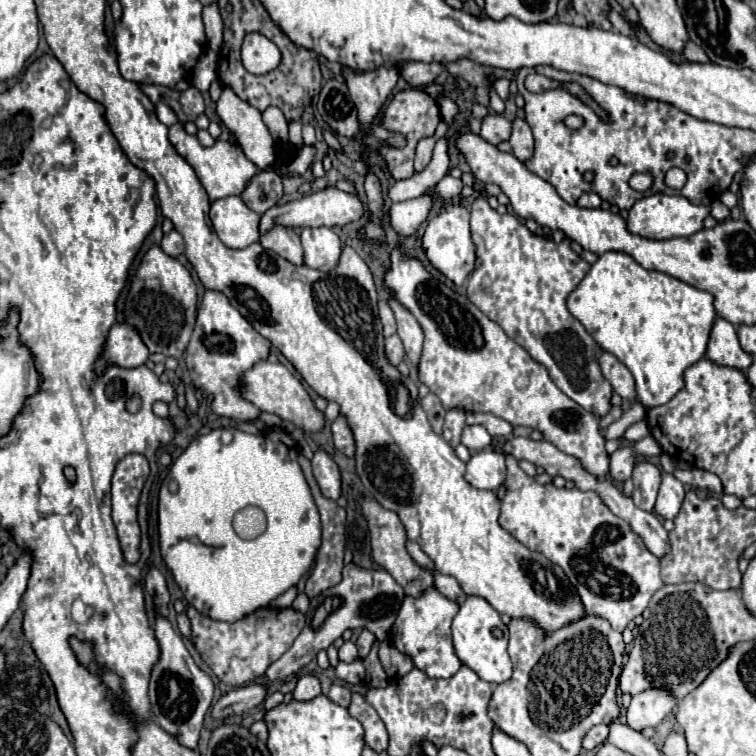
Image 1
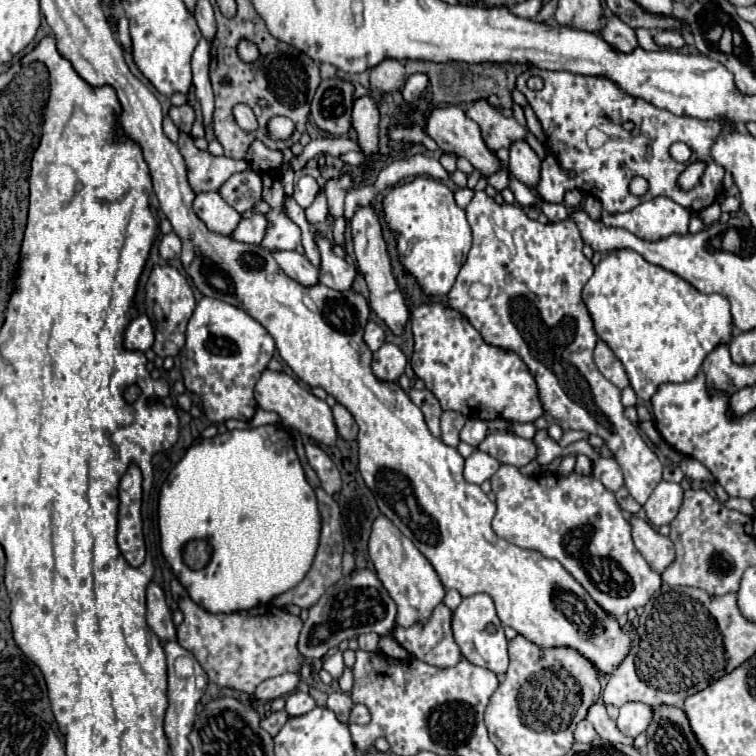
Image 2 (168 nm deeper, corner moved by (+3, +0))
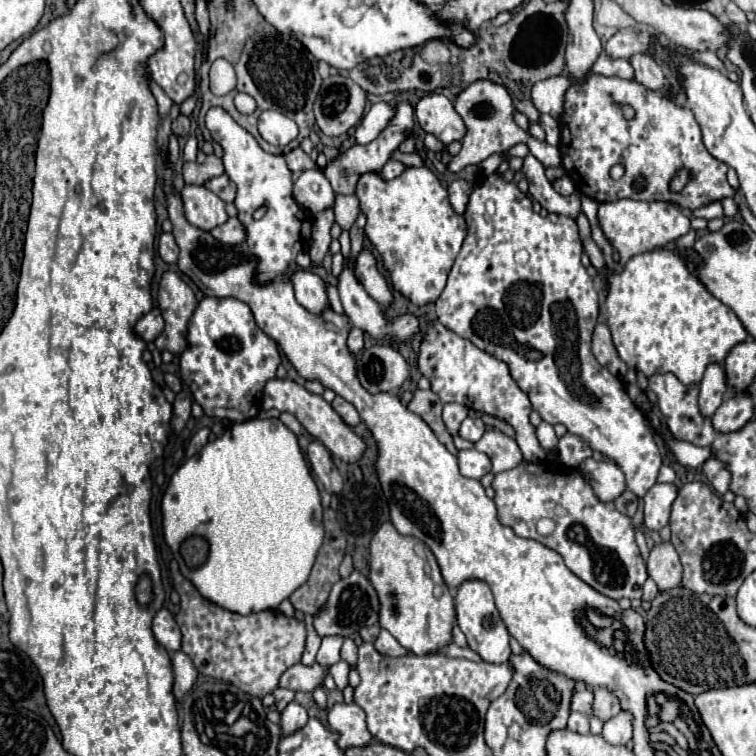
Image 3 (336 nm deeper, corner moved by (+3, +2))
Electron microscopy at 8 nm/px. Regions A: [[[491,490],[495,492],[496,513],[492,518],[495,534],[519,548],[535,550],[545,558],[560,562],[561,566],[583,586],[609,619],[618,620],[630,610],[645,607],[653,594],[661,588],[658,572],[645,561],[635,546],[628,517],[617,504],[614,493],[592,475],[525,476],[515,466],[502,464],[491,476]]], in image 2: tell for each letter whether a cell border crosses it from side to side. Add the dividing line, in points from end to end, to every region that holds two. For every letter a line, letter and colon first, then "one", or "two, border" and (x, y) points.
A: one

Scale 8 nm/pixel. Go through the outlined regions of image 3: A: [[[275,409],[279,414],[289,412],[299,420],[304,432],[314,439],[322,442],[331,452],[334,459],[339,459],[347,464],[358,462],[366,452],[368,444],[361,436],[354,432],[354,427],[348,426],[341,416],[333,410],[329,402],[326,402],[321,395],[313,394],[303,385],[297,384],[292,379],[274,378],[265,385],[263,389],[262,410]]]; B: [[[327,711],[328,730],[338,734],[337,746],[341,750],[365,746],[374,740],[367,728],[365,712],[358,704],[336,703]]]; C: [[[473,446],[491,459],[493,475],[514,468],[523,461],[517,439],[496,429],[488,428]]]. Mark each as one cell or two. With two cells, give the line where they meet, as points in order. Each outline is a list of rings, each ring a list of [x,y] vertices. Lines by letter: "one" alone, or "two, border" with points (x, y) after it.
A: one
B: one
C: one

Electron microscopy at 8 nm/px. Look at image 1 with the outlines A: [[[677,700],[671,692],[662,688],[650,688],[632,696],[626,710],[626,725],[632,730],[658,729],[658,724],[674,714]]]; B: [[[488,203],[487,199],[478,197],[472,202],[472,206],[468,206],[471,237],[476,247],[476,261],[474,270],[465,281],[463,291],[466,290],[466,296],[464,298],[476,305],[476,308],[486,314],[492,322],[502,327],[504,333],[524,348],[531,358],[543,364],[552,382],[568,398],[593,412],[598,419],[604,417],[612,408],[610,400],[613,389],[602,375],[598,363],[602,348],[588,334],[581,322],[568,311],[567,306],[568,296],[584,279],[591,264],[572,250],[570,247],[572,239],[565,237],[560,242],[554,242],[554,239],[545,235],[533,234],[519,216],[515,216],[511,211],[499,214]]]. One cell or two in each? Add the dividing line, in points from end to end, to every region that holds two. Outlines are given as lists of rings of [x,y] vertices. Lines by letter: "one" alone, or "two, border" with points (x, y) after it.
A: one
B: one

